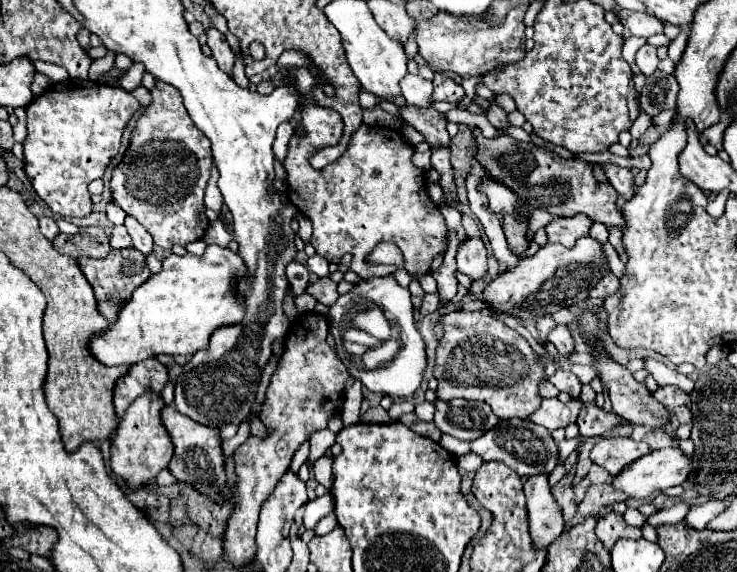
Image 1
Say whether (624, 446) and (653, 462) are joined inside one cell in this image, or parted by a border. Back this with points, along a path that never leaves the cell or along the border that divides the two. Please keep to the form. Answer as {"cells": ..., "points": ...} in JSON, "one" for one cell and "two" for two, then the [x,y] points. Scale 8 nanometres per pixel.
{"cells":"two","points":[[612,477],[618,476],[619,472],[623,471],[623,468],[629,467],[635,460],[647,455],[651,450]]}

